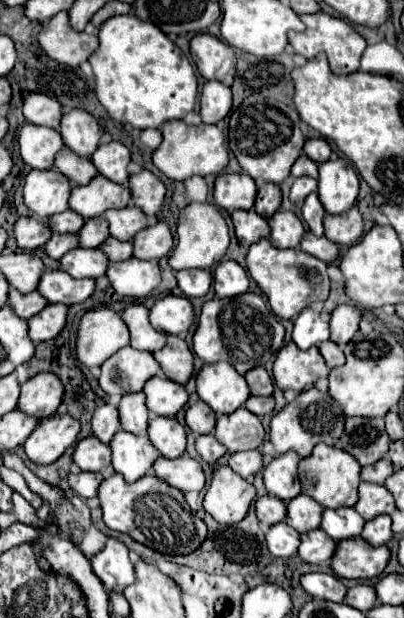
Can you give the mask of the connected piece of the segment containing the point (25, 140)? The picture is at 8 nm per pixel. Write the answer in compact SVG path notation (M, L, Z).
M25 124L19 130L17 142L19 142L19 152L23 162L29 164L31 168L41 168L41 170L51 168L55 154L63 148L57 130L35 126L35 124Z

